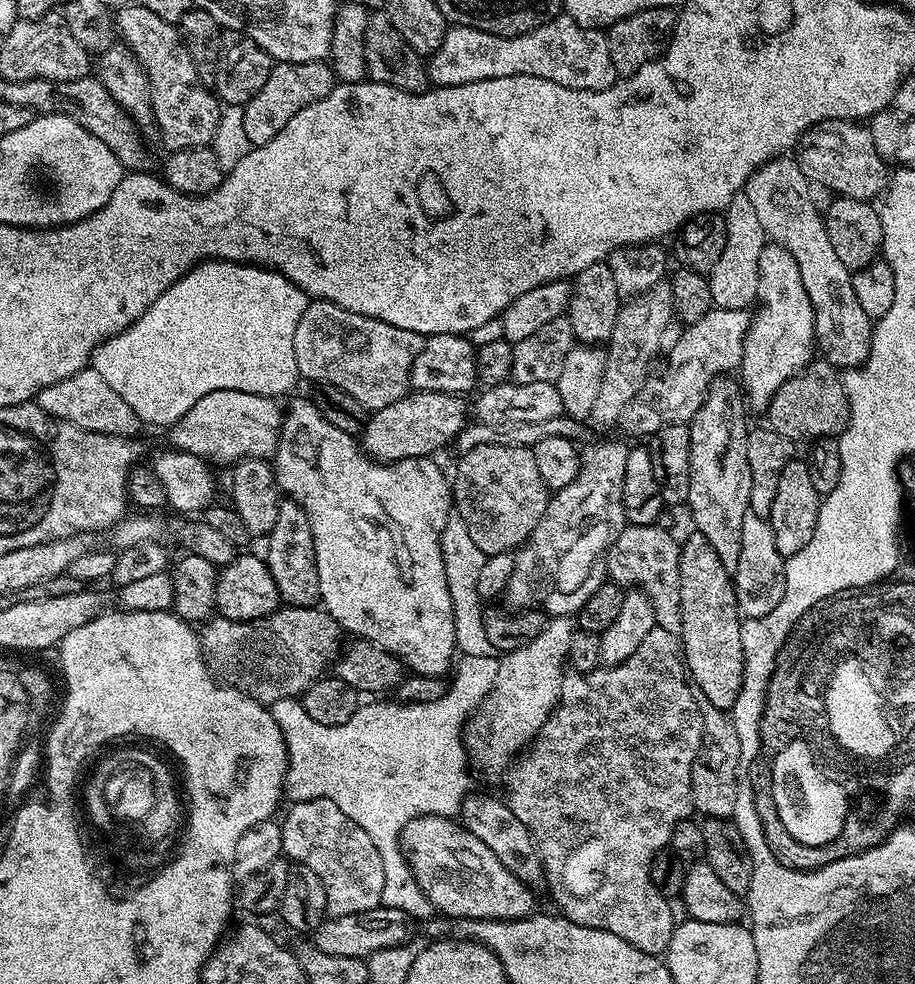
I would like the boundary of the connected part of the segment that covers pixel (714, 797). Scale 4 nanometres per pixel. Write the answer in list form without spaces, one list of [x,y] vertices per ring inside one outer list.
[[[707,702],[701,703],[700,709],[704,719],[704,733],[702,734],[702,747],[692,771],[692,802],[695,811],[701,812],[701,817],[728,818],[732,815],[734,804],[738,802],[738,766],[742,754],[742,746],[738,742],[738,730],[734,730],[734,722],[725,709]]]

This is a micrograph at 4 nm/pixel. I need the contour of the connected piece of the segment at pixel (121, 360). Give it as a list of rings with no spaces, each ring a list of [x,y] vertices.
[[[205,260],[190,268],[182,278],[178,278],[178,282],[174,282],[174,286],[163,292],[129,328],[110,337],[109,340],[102,341],[92,354],[90,366],[98,370],[98,374],[102,374],[106,386],[110,386],[110,390],[114,390],[114,394],[118,394],[122,402],[126,402],[126,406],[130,406],[130,410],[134,410],[134,414],[145,425],[177,424],[180,419],[187,416],[194,402],[198,402],[198,398],[206,398],[206,394],[214,394],[214,390],[242,390],[246,394],[280,398],[283,392],[288,392],[295,386],[300,376],[294,358],[294,330],[298,330],[298,318],[302,318],[302,310],[306,310],[309,303],[310,297],[280,272],[261,268],[259,264],[235,264],[232,260]]]

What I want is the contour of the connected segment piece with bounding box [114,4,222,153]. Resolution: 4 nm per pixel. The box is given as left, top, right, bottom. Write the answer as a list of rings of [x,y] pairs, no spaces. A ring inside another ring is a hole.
[[[127,4],[115,13],[114,28],[148,75],[152,118],[155,127],[160,127],[160,140],[168,147],[167,151],[174,153],[192,147],[209,147],[214,130],[218,130],[222,104],[215,91],[200,79],[186,46],[180,40],[177,25],[158,18],[158,14],[146,10],[146,6]]]

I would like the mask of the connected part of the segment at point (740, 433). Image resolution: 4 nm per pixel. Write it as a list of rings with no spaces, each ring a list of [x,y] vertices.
[[[718,378],[713,382],[702,406],[688,425],[690,494],[686,505],[687,511],[692,511],[695,531],[702,533],[710,546],[714,546],[718,558],[722,558],[722,566],[726,566],[730,574],[738,570],[738,554],[742,554],[742,518],[746,518],[750,510],[750,466],[746,462],[750,423],[744,417],[746,400],[741,385],[733,380]]]

